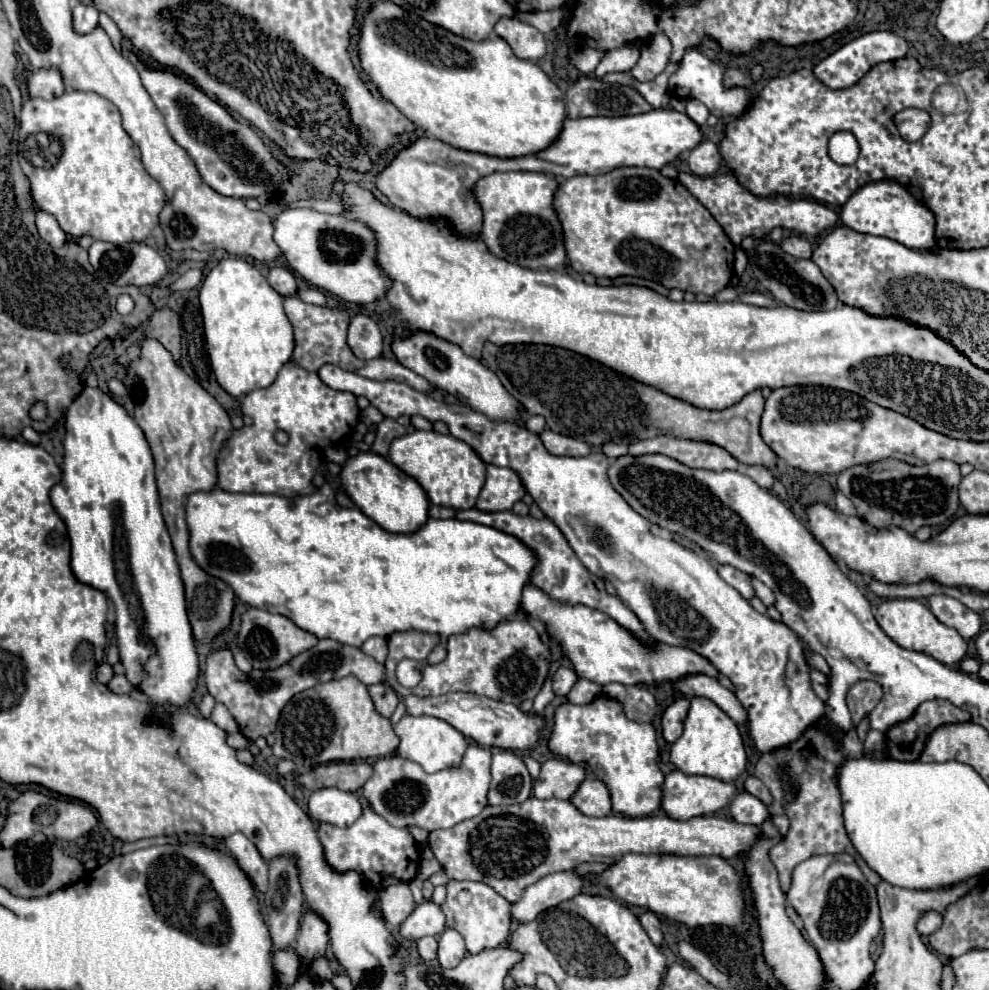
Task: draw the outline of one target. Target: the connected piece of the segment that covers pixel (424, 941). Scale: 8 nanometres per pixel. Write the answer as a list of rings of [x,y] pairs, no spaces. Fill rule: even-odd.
[[[422,937],[418,941],[418,953],[424,961],[434,961],[438,951],[438,937]]]

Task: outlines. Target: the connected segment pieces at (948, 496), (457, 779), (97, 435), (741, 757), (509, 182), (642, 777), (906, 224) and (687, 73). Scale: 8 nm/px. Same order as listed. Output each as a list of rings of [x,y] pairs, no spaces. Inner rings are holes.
[[[882,459],[874,465],[854,465],[838,473],[836,489],[842,491],[854,505],[858,515],[870,525],[882,529],[898,525],[910,533],[918,527],[946,525],[958,511],[958,481],[960,469],[952,461],[932,461],[916,467],[898,459]],[[874,469],[874,471],[872,471]]]
[[[470,745],[470,753],[464,755],[460,767],[456,769],[444,769],[438,773],[426,773],[418,763],[402,759],[400,755],[390,755],[390,757],[382,757],[378,761],[374,761],[372,769],[372,777],[364,783],[360,795],[370,803],[372,811],[378,813],[380,817],[384,817],[390,825],[394,827],[422,827],[426,831],[436,831],[436,829],[448,829],[458,825],[464,819],[472,819],[478,813],[482,813],[482,809],[488,805],[488,789],[490,789],[490,759],[492,753],[484,747],[478,745]]]
[[[84,387],[66,409],[62,479],[50,489],[52,505],[66,521],[72,543],[72,569],[78,581],[102,589],[116,605],[116,639],[128,681],[146,693],[154,705],[172,703],[180,709],[190,701],[198,677],[198,657],[186,615],[184,585],[166,531],[154,479],[150,445],[138,423],[108,393]]]
[[[692,697],[682,737],[672,745],[670,761],[686,775],[708,775],[734,781],[746,769],[746,749],[736,723],[706,697]]]
[[[492,173],[478,181],[474,195],[484,211],[482,239],[488,249],[510,263],[528,269],[556,269],[566,265],[564,231],[554,209],[558,181],[546,173]]]
[[[600,695],[590,705],[560,705],[554,715],[548,747],[568,761],[588,763],[598,779],[606,783],[614,813],[646,817],[660,811],[664,775],[656,763],[656,729],[648,723],[630,721],[618,701]]]
[[[892,179],[870,181],[864,187],[860,187],[842,207],[840,219],[844,221],[844,225],[858,233],[882,235],[910,249],[934,249],[936,245],[934,213],[924,203],[920,203],[902,183]]]
[[[688,49],[684,53],[684,59],[682,59],[680,67],[668,79],[668,89],[670,89],[670,95],[674,95],[674,97],[702,101],[710,109],[710,113],[714,113],[716,117],[744,113],[744,109],[748,105],[748,99],[750,99],[750,93],[742,87],[724,89],[722,87],[722,67],[718,63],[714,63],[712,59],[708,59],[704,53],[700,53],[698,49]]]

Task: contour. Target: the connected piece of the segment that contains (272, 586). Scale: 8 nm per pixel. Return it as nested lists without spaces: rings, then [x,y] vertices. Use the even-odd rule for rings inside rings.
[[[324,485],[320,491],[314,491],[310,495],[302,497],[278,497],[278,495],[258,495],[258,493],[226,493],[222,489],[214,489],[208,493],[192,493],[186,505],[186,519],[188,519],[188,529],[190,529],[190,551],[198,565],[206,569],[210,575],[226,581],[234,593],[248,603],[250,607],[266,609],[270,613],[282,613],[290,617],[300,629],[306,629],[308,633],[314,633],[318,639],[334,639],[340,643],[348,643],[352,647],[360,647],[366,639],[374,635],[388,637],[398,631],[422,631],[422,633],[436,633],[440,637],[450,637],[450,635],[462,635],[468,633],[470,629],[494,629],[498,623],[508,621],[514,615],[520,615],[520,599],[522,599],[522,589],[526,583],[532,579],[532,571],[538,565],[536,553],[524,545],[518,537],[504,533],[500,529],[472,523],[472,521],[458,521],[458,519],[428,519],[418,531],[414,533],[390,533],[382,529],[378,523],[368,519],[360,509],[346,509],[338,507],[334,499],[334,491]]]

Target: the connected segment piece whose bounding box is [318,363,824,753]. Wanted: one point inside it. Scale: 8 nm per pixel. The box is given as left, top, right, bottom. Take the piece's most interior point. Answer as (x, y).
(676, 593)

